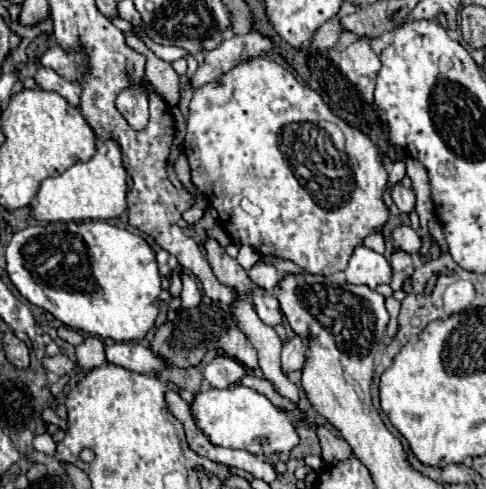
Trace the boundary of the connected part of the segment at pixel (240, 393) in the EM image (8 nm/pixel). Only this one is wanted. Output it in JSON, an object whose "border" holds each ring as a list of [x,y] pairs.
{"border":[[[234,385],[234,389],[200,391],[194,399],[194,415],[198,427],[208,435],[214,445],[220,447],[244,449],[252,455],[268,457],[274,453],[288,453],[300,443],[290,413],[278,409],[268,397],[244,385]]]}

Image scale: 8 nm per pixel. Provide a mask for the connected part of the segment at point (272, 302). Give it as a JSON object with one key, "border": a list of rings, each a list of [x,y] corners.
{"border":[[[254,287],[252,289],[252,303],[254,303],[254,311],[258,313],[258,317],[270,325],[276,327],[280,323],[284,323],[284,317],[280,313],[280,303],[276,301],[276,297],[268,291],[264,291],[262,287]]]}

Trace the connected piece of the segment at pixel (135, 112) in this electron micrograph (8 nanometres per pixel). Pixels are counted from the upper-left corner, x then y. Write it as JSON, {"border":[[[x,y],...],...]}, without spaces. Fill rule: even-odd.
{"border":[[[148,81],[132,83],[116,97],[116,107],[132,129],[144,129],[148,123],[148,97],[154,93]]]}

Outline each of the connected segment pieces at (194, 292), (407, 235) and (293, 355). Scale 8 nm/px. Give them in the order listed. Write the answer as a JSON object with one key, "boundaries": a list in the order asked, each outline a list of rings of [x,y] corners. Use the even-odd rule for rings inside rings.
{"boundaries":[[[[182,273],[182,283],[184,283],[184,289],[180,293],[182,307],[186,307],[186,309],[196,307],[200,303],[200,299],[202,299],[202,293],[200,293],[200,289],[196,285],[196,279],[192,275],[188,275],[188,273]]],[[[398,225],[394,231],[392,231],[392,237],[394,237],[394,249],[402,249],[406,253],[416,253],[422,245],[422,239],[420,235],[410,227],[410,225]]],[[[294,335],[288,343],[284,343],[284,349],[282,349],[282,369],[284,371],[302,369],[304,361],[306,361],[306,351],[308,351],[308,347],[304,345],[304,337]]]]}

